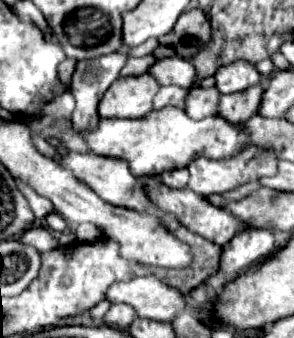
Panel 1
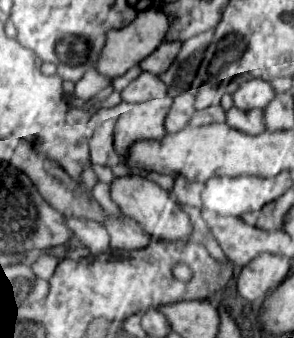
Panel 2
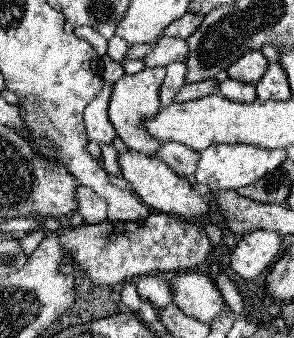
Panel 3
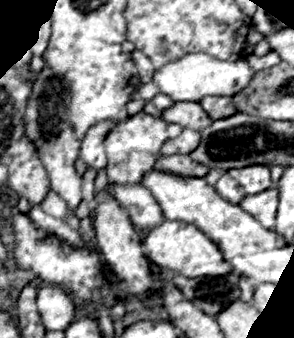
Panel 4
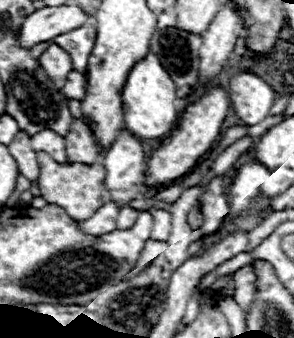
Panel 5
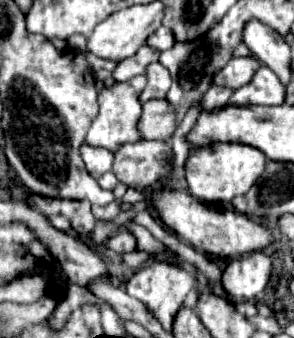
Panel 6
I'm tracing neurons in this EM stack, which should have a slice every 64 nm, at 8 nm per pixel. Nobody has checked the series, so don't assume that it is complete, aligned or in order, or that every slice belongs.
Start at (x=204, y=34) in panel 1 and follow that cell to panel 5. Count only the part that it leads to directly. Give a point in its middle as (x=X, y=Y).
(x=5, y=127)

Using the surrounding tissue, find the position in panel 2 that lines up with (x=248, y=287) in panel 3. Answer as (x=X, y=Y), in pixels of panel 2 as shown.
(x=255, y=315)

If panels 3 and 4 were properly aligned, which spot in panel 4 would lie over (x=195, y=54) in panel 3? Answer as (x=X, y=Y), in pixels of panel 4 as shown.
(x=217, y=137)

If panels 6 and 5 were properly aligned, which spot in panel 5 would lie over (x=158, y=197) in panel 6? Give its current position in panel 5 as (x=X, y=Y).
(x=159, y=169)

